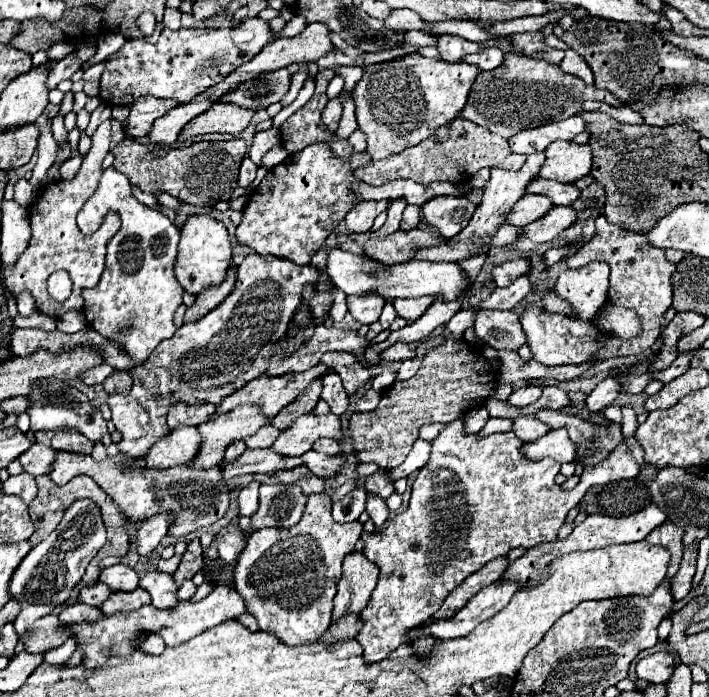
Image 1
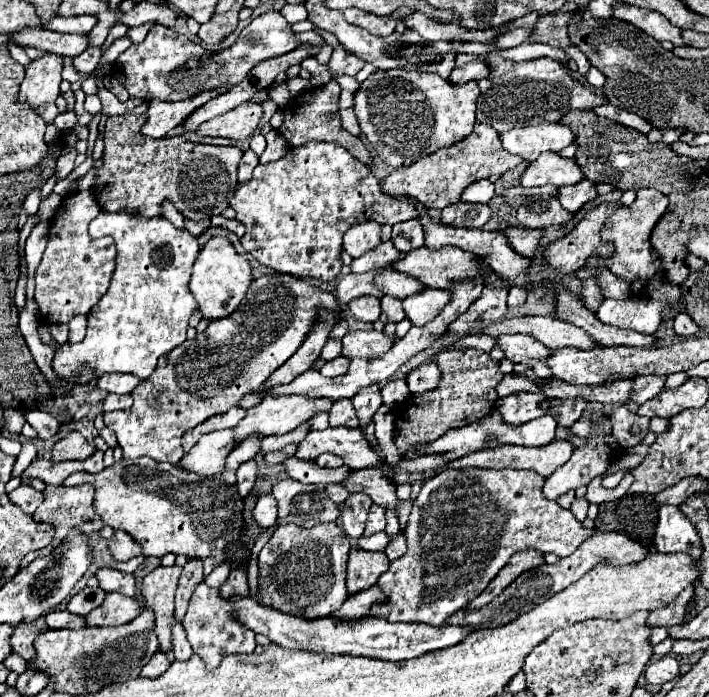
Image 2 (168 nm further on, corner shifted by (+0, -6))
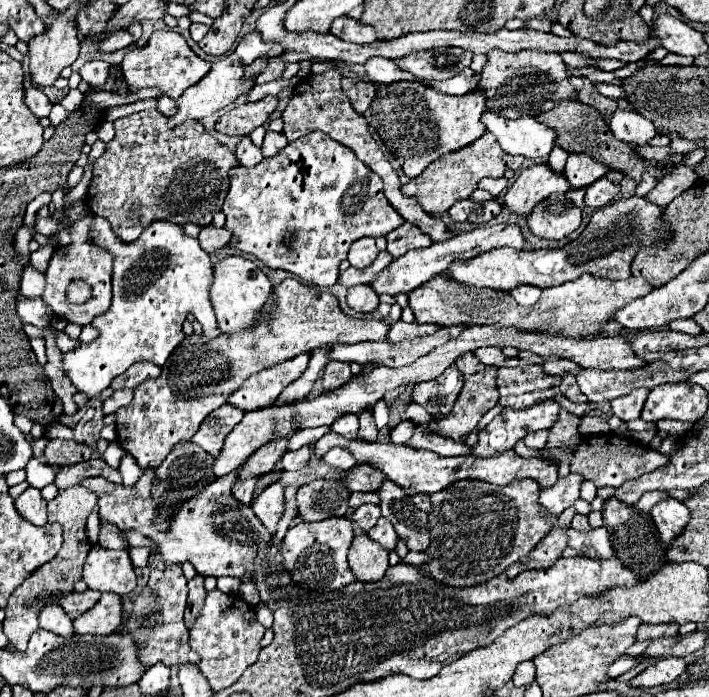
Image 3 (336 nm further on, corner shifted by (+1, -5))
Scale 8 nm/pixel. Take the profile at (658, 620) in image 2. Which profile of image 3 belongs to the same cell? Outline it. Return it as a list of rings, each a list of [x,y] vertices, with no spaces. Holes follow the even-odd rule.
[[[640,625],[638,627],[638,641],[642,639],[656,639],[656,637],[670,637],[678,633],[680,625]]]

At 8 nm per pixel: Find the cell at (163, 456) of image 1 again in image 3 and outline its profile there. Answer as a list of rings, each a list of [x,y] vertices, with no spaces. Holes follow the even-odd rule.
[[[290,405],[282,407],[282,409],[272,409],[272,407],[266,407],[266,409],[258,409],[258,411],[250,411],[244,415],[244,419],[232,429],[232,433],[226,437],[224,445],[222,445],[222,453],[214,459],[214,475],[216,477],[222,477],[222,475],[228,475],[230,471],[234,471],[238,465],[244,463],[246,457],[250,457],[258,447],[262,447],[264,443],[272,441],[272,439],[278,439],[278,437],[290,437],[298,427],[292,423],[292,411],[290,411]]]

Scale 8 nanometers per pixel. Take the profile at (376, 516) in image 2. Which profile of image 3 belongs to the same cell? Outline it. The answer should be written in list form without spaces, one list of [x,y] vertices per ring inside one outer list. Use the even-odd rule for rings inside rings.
[[[380,517],[378,519],[378,523],[366,533],[372,541],[376,541],[376,543],[380,543],[384,549],[388,549],[388,551],[392,551],[394,547],[396,547],[396,539],[398,539],[398,535],[396,535],[396,531],[394,531],[394,527],[390,525],[390,521],[386,521],[384,517]]]

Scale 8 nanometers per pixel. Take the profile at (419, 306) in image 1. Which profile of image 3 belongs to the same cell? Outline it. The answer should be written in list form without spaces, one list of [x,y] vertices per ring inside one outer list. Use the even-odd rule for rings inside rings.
[[[582,275],[574,281],[562,283],[558,287],[548,287],[542,291],[542,297],[536,301],[534,307],[522,307],[518,305],[510,293],[506,291],[496,291],[496,289],[478,289],[478,287],[466,287],[460,285],[458,281],[452,281],[448,277],[434,277],[430,281],[426,281],[424,285],[420,285],[418,289],[414,289],[408,299],[410,299],[410,307],[414,311],[414,317],[418,323],[434,323],[434,325],[514,325],[518,329],[526,329],[526,331],[546,331],[546,333],[556,333],[560,331],[562,335],[570,335],[570,337],[592,337],[592,335],[600,335],[602,333],[602,325],[612,319],[612,313],[616,309],[620,309],[622,305],[626,305],[628,301],[636,299],[636,297],[644,297],[646,293],[652,291],[652,285],[642,279],[642,277],[628,277],[628,279],[620,279],[620,281],[606,281],[604,277],[594,277],[594,275]]]

